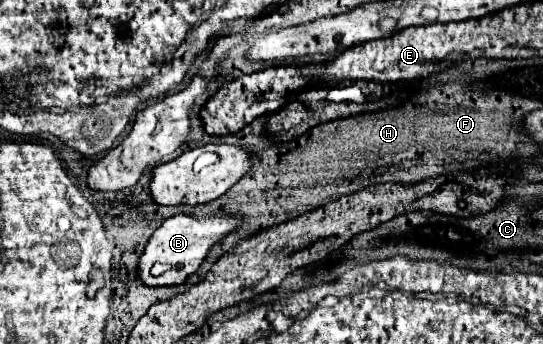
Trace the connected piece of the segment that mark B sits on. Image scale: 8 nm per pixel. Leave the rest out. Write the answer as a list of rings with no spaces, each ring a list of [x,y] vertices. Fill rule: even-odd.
[[[178,214],[178,216],[172,216],[168,220],[164,220],[164,224],[160,228],[154,230],[154,234],[150,236],[140,260],[138,260],[138,280],[144,284],[144,286],[150,286],[150,288],[158,288],[158,286],[178,286],[182,284],[190,274],[194,274],[200,264],[204,262],[206,254],[218,246],[222,242],[222,238],[234,230],[236,226],[242,224],[242,218],[236,218],[236,216],[216,216],[216,218],[192,218],[192,216],[184,216],[184,214]],[[154,264],[170,264],[172,268],[168,272],[164,272],[162,276],[152,276],[152,266]]]

